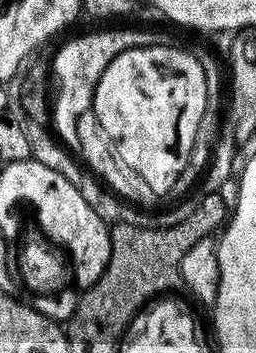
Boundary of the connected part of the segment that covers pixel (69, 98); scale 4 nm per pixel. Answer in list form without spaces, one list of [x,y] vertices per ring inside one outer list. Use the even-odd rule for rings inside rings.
[[[92,29],[87,35],[70,39],[54,55],[54,75],[58,78],[58,96],[54,99],[54,127],[70,149],[80,148],[78,126],[80,117],[94,105],[94,90],[108,65],[120,52],[102,53],[102,29]]]

